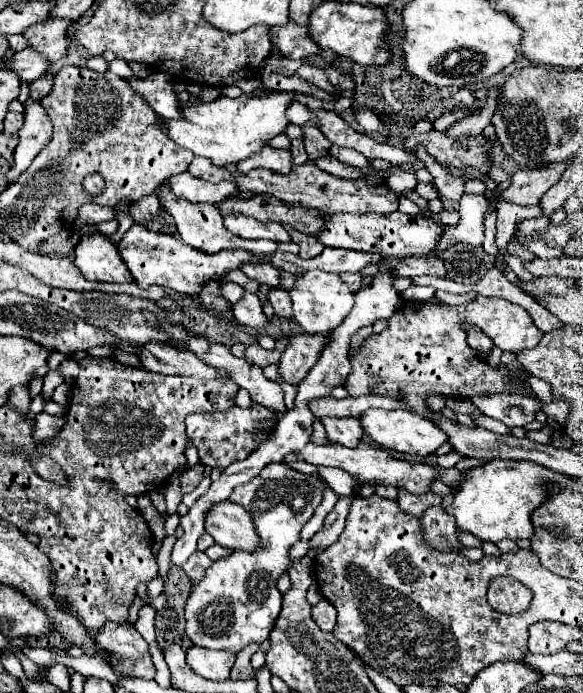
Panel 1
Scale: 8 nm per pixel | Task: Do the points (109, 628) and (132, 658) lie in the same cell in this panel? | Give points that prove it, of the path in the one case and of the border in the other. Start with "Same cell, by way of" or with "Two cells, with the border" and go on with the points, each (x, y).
Same cell, by way of (119, 649)

